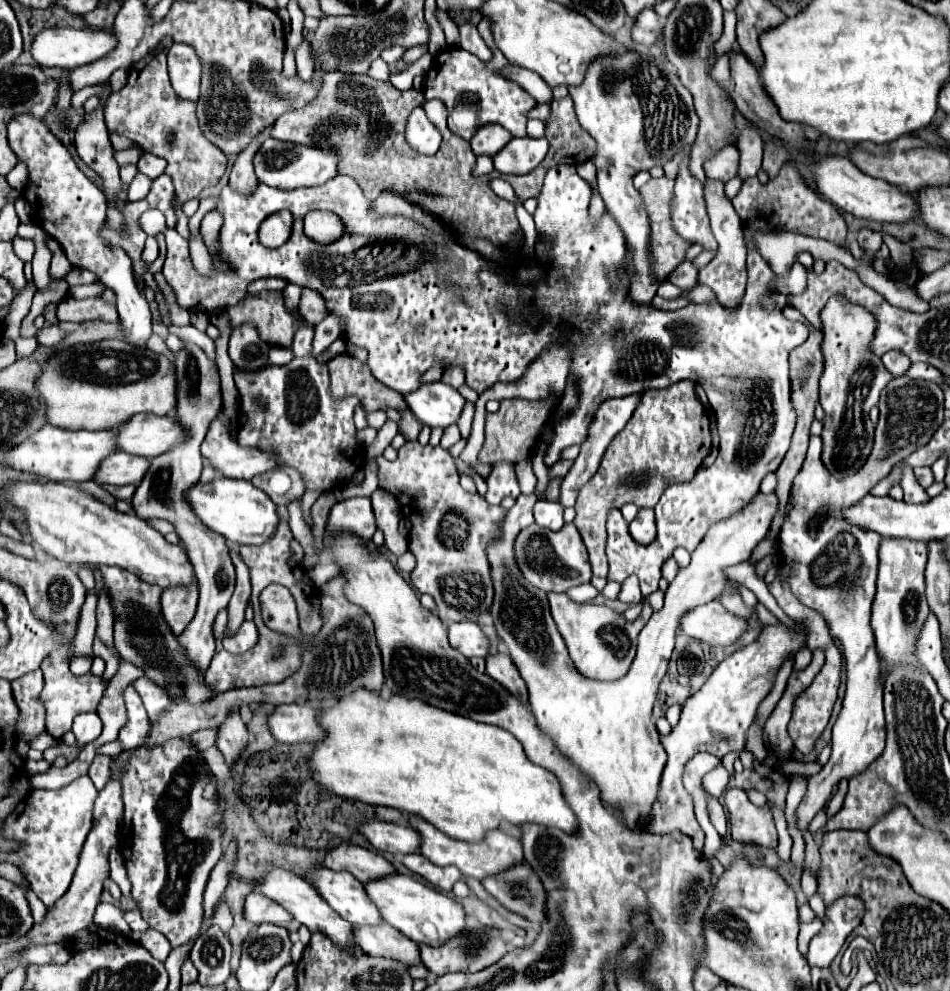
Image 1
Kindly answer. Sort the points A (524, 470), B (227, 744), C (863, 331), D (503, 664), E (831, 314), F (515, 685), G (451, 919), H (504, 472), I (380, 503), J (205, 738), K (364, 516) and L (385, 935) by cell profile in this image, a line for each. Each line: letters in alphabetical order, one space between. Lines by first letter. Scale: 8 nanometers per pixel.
A
B
C E
D F
G
H
I
J
K
L

